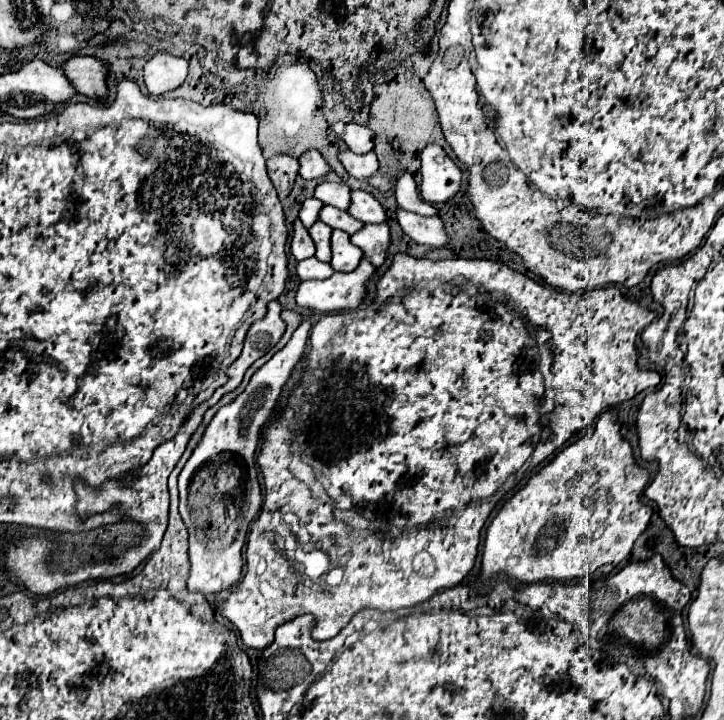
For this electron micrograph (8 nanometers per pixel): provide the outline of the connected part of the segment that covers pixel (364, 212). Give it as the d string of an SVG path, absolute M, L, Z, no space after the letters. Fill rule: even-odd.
M351 191L349 215L363 223L383 223L387 219L381 203L367 191Z

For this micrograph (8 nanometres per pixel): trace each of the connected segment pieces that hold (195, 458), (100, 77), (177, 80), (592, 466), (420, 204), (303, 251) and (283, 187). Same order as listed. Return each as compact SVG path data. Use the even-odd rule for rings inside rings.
M303 321L297 331L291 335L289 343L279 349L271 361L267 361L261 369L257 369L245 387L241 395L237 395L229 405L221 407L211 423L207 425L203 437L199 439L197 447L193 449L191 457L187 459L183 471L179 473L179 513L181 519L189 531L189 577L187 577L187 589L189 591L201 591L203 595L219 593L223 589L229 589L233 583L241 577L241 549L249 531L249 525L261 511L261 489L257 481L257 467L255 467L255 449L257 439L263 429L263 425L271 419L273 411L277 409L277 399L281 393L283 383L287 383L291 371L295 369L297 361L301 359L305 351L305 343L309 339L311 323Z
M71 57L61 65L65 77L69 77L75 91L91 99L103 99L107 95L107 69L95 57Z
M157 53L145 65L145 87L151 95L177 89L187 77L187 61L169 53Z
M607 411L605 415L599 417L597 421L597 429L591 433L591 435L585 435L583 439L575 441L571 447L565 447L545 469L541 469L541 473L537 473L535 477L529 479L529 483L515 495L511 497L503 509L499 511L499 519L493 519L489 529L487 529L487 539L485 539L485 551L483 551L483 581L491 581L495 575L499 573L505 573L509 577L515 577L517 581L521 583L539 583L539 581L571 581L571 579L599 579L599 577L607 577L623 559L629 557L631 549L633 549L633 543L635 539L647 529L649 525L649 519L651 519L651 507L649 505L643 505L639 501L639 493L643 493L643 489L647 487L649 483L649 471L647 469L641 469L635 459L633 459L633 451L631 451L631 445L621 437L621 425L617 423L615 419L615 413L613 411Z
M403 173L397 177L395 199L397 199L397 205L405 211L411 211L417 215L427 215L427 217L437 215L437 211L419 197L419 191L417 191L417 185L415 185L415 179L411 173Z
M299 219L293 221L293 239L291 239L291 255L301 261L307 257L313 257L315 253L315 245L307 233L307 229L303 227L303 223Z
M277 155L277 157L271 157L267 161L269 179L271 179L271 183L273 183L273 187L281 199L285 199L289 195L291 185L297 177L297 171L299 171L299 163L295 157Z

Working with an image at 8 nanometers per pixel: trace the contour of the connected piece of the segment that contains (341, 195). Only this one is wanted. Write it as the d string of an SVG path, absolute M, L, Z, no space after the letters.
M323 181L315 187L313 193L315 199L323 201L325 205L333 205L337 209L347 211L349 209L349 187L345 183L331 183L331 181Z

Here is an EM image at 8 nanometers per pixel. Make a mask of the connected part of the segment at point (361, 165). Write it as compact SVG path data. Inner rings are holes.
M345 149L345 151L341 151L337 155L337 159L345 167L345 171L349 175L353 175L355 179L369 179L379 167L377 165L377 157L375 157L373 151L371 153L363 153L363 155L355 155L349 149Z

